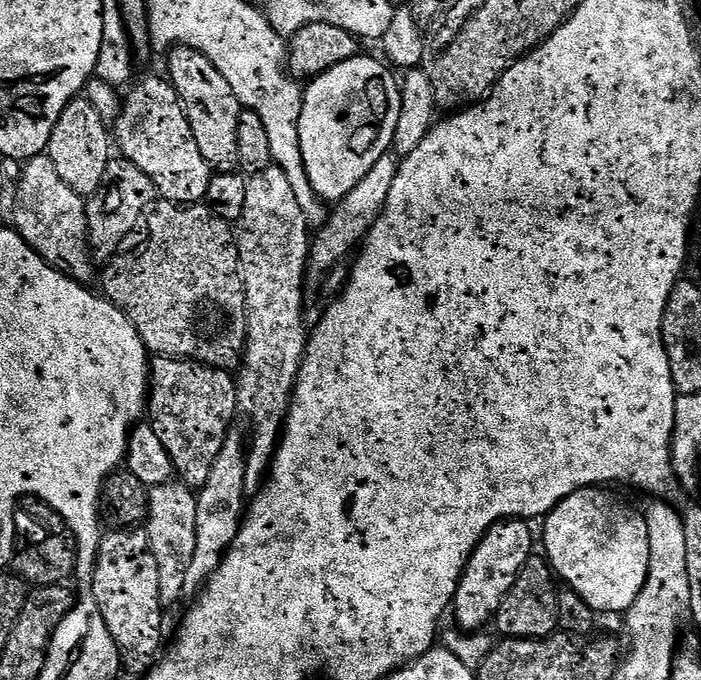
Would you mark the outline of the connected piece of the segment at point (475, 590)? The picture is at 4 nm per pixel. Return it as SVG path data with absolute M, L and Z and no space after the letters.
M502 520L481 538L480 545L472 552L454 601L456 624L465 633L479 633L493 623L502 598L510 594L510 586L514 586L522 566L526 566L528 557L533 555L532 532L528 528L531 527L523 520Z

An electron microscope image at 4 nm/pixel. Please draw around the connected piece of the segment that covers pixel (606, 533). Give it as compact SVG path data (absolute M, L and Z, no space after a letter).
M603 487L583 488L567 496L557 508L543 517L543 555L552 566L553 573L577 592L579 599L593 612L627 613L634 606L650 570L650 534L645 513L627 508L620 500L611 496Z

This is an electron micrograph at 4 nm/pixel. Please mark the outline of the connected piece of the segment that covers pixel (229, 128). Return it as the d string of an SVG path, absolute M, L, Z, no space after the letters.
M176 46L167 56L167 79L180 95L184 113L190 122L190 130L194 130L194 142L198 142L198 150L202 150L202 158L206 158L213 173L236 172L240 162L238 118L242 109L234 90L230 90L230 82L226 82L214 62L210 62L210 58L206 58L198 50Z

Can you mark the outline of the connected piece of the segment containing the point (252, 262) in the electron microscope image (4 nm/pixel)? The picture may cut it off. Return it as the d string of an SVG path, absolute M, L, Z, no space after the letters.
M273 166L255 173L248 180L246 206L234 235L240 250L240 273L244 275L244 297L248 303L248 341L244 347L242 367L238 372L236 407L239 415L248 419L244 490L245 493L255 494L260 491L276 458L276 445L280 442L284 421L288 418L288 405L292 402L292 391L296 389L296 376L304 360L306 343L303 308L310 225L302 214L302 206L298 206L298 198L294 198L294 189L282 169Z

